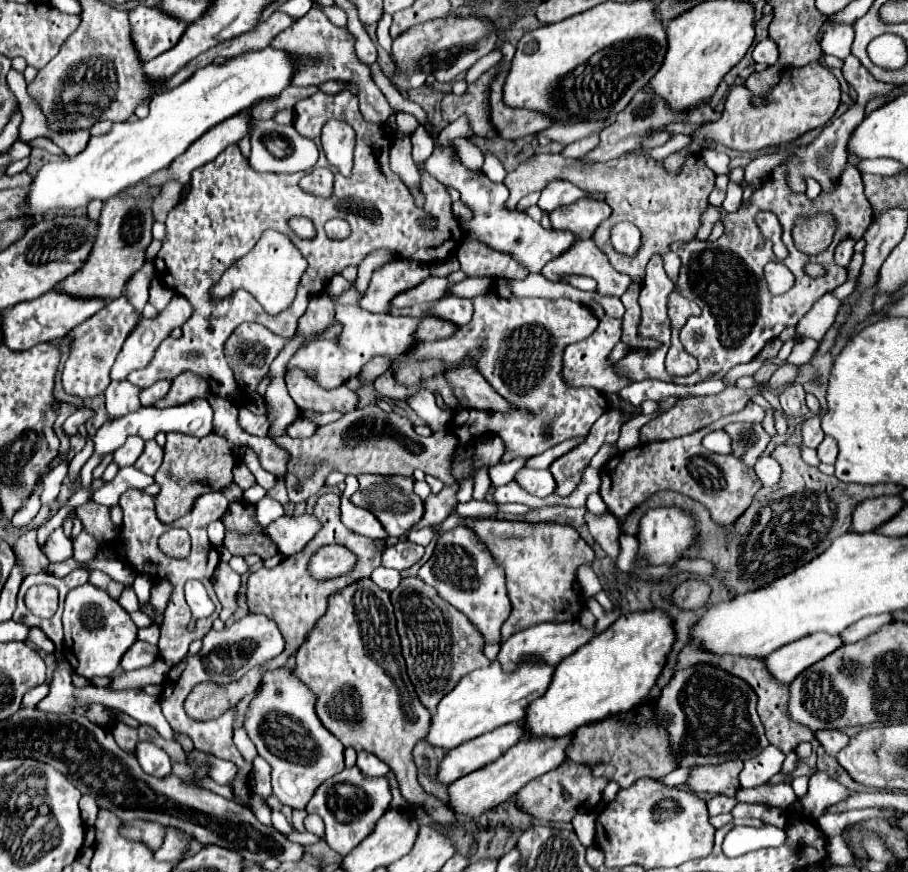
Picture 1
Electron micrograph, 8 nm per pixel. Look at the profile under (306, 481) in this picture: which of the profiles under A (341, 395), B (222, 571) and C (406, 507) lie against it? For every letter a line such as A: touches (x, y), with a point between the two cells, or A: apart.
A: touches (351, 411)
B: apart
C: touches (384, 475)

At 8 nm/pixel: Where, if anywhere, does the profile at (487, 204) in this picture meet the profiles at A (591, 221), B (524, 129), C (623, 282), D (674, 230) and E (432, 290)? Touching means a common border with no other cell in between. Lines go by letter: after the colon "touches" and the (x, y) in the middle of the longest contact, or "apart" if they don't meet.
A: touches (566, 230)
B: apart
C: touches (560, 254)
D: touches (507, 198)
E: apart

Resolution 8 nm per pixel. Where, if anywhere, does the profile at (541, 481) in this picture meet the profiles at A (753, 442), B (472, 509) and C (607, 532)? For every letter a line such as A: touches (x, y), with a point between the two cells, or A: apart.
A: apart
B: apart
C: apart

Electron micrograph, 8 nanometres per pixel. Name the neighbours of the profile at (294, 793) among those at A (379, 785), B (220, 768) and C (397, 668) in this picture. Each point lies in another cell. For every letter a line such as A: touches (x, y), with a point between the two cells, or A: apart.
A: touches (321, 784)
B: apart
C: touches (314, 707)

